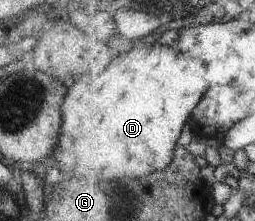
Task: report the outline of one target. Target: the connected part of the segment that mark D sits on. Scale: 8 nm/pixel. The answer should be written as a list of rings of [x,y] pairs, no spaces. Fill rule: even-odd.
[[[119,44],[119,52],[116,54],[115,60],[109,69],[102,72],[89,72],[80,74],[67,82],[65,94],[60,102],[60,131],[57,137],[55,148],[52,150],[51,158],[52,165],[57,167],[61,173],[70,174],[73,177],[88,179],[89,181],[111,182],[113,178],[123,180],[123,178],[141,178],[141,176],[149,176],[153,172],[165,170],[176,157],[177,140],[183,134],[185,124],[189,124],[192,118],[192,112],[200,104],[201,99],[209,90],[209,83],[206,79],[206,66],[197,59],[191,58],[181,51],[177,50],[175,46],[145,46],[145,48],[137,48],[134,44],[125,45]]]

